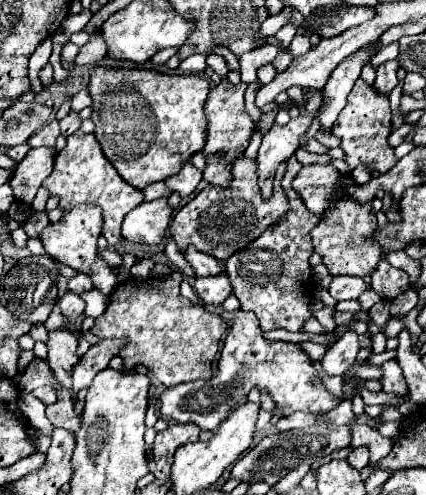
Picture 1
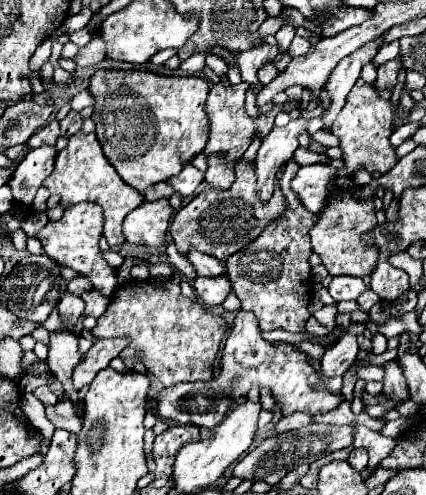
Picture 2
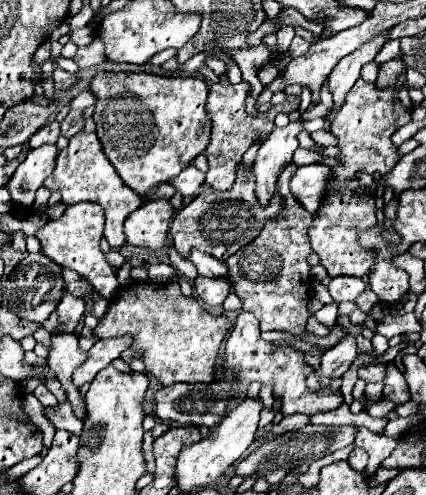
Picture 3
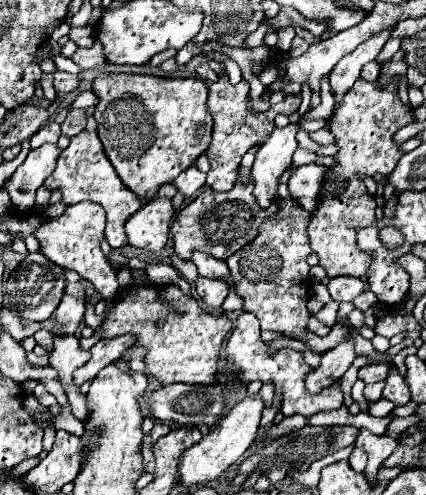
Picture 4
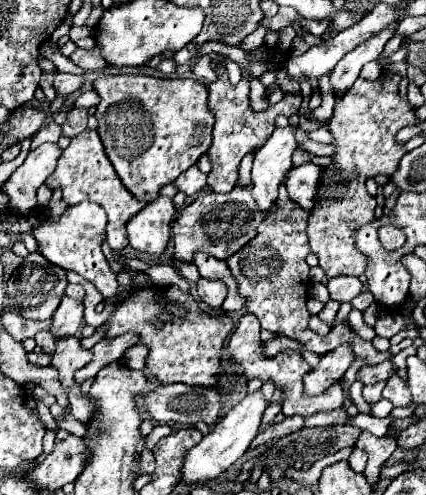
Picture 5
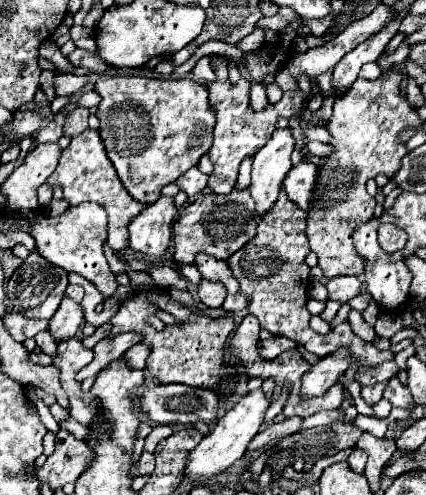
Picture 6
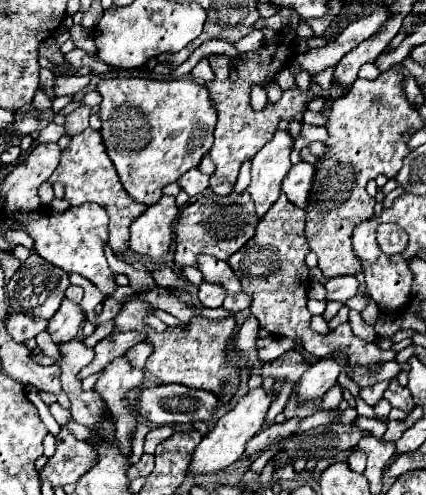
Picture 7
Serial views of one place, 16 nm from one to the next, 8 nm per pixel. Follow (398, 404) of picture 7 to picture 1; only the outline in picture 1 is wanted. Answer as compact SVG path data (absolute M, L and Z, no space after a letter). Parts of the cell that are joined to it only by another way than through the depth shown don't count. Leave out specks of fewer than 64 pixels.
M388 360L380 368L384 370L384 378L382 378L384 392L396 394L398 398L406 398L408 396L408 388L406 388L406 380L402 376L402 370L400 370L398 362L396 360Z

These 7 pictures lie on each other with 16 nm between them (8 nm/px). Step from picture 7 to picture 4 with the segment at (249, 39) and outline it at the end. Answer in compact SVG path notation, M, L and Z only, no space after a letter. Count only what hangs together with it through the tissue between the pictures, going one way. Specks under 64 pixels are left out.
M260 24L260 28L248 36L248 44L244 48L256 48L256 46L260 46L264 42L266 34L271 31L272 27L270 25Z

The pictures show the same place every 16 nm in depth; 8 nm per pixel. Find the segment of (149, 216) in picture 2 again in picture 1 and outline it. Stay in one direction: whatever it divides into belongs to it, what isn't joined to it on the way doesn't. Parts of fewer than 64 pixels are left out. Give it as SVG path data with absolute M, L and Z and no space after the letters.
M152 200L142 202L138 208L134 208L122 224L122 236L128 242L136 244L150 244L158 246L164 242L164 234L168 228L168 216L172 216L172 208L168 212L168 200Z

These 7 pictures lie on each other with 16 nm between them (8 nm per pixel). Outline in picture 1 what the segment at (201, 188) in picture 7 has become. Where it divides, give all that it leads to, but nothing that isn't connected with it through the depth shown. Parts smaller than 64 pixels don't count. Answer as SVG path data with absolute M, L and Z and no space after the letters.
M184 164L184 168L176 176L170 176L166 180L166 184L174 192L178 192L182 198L186 198L186 196L190 196L190 194L196 192L196 188L198 188L198 184L200 184L202 178L204 176L202 176L202 172L198 168L194 168L192 164Z

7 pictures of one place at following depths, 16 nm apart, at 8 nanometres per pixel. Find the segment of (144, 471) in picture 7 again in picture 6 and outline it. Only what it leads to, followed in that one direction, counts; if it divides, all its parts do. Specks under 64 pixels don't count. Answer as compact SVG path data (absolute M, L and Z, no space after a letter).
M145 450L142 453L142 458L138 460L136 468L130 470L130 476L136 478L136 476L148 476L150 472L153 472L155 468L155 457L153 454L148 454Z

